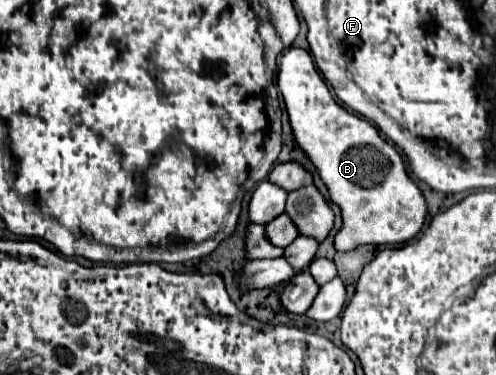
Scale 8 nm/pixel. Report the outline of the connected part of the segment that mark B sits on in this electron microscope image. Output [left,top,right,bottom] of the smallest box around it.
[277,49,427,251]

